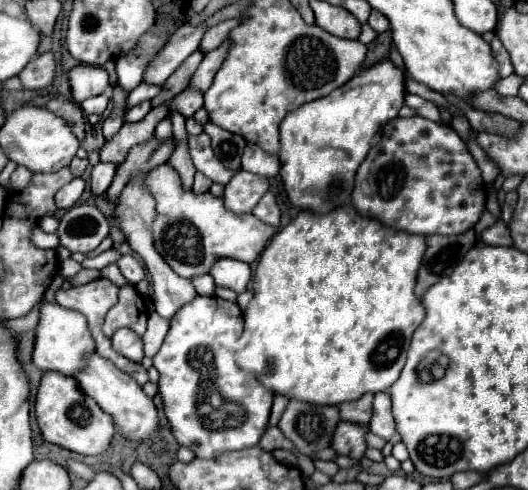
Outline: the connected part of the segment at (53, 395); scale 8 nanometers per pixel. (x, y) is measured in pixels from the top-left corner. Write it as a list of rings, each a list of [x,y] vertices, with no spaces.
[[[44,372],[40,388],[36,392],[34,414],[46,442],[84,456],[96,456],[106,452],[114,436],[114,424],[110,416],[102,412],[100,406],[80,390],[76,378],[64,376],[60,372]]]

